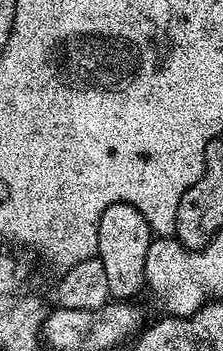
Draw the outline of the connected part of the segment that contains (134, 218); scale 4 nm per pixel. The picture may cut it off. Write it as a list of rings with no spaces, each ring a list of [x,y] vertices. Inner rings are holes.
[[[114,203],[106,207],[106,211],[102,211],[96,251],[102,267],[106,267],[106,283],[113,298],[132,299],[140,288],[145,288],[146,255],[153,239],[152,228],[146,223],[142,211],[138,211],[133,205]]]

